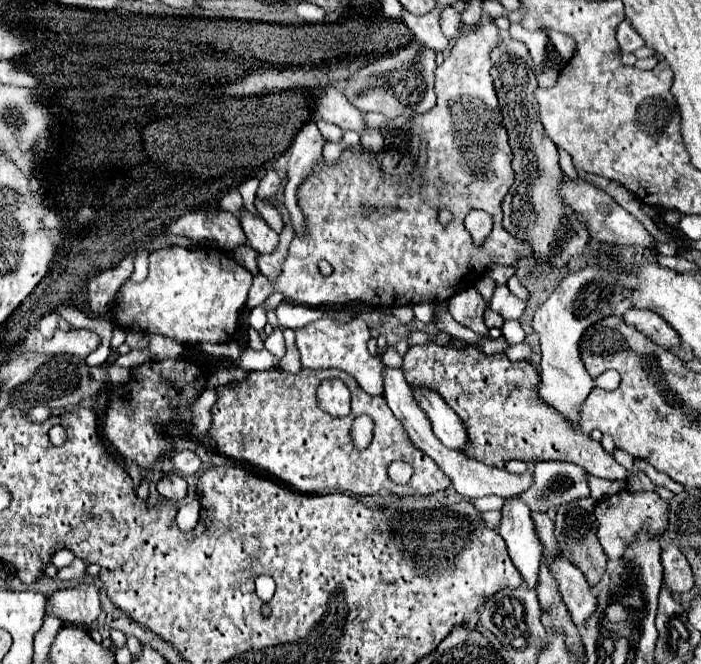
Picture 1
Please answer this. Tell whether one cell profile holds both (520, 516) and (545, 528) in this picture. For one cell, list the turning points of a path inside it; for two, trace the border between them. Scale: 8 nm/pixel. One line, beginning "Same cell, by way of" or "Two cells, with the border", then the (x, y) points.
Two cells, with the border (532, 512), (531, 517), (533, 518), (533, 521), (536, 525), (536, 534), (539, 536), (540, 542), (543, 544), (544, 547), (543, 559)

